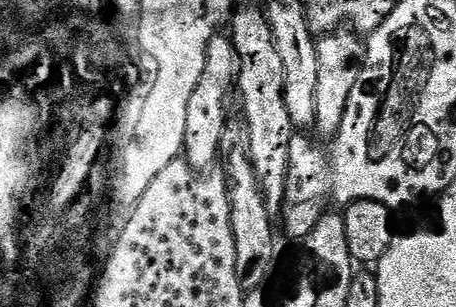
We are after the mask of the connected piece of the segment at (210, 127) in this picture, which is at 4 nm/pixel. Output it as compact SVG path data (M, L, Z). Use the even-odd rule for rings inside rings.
M218 33L205 46L207 65L203 65L203 77L191 93L191 102L187 104L187 133L183 158L195 171L208 172L221 151L221 142L225 139L225 98L234 90L239 70L237 54L232 38L228 34Z

